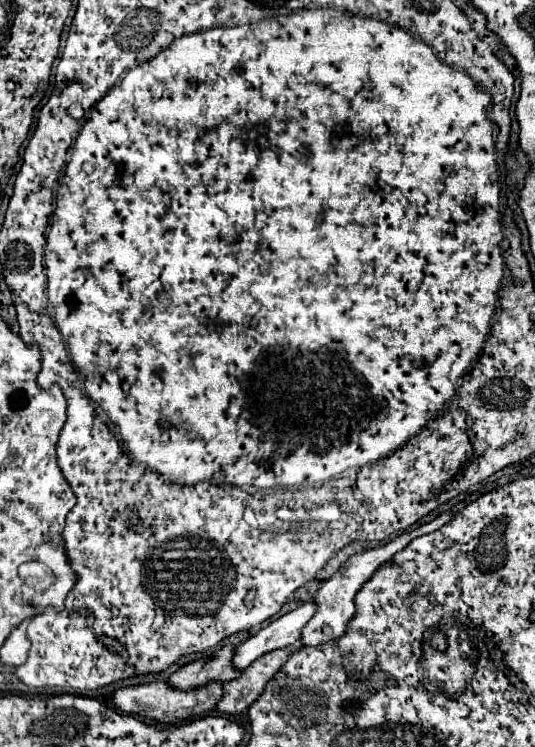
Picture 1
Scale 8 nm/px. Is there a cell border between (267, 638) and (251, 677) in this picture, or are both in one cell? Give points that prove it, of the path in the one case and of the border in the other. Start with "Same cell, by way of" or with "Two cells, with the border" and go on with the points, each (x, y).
Two cells, with the border (240, 672), (248, 668), (254, 660), (270, 652), (285, 649), (286, 646), (294, 645), (298, 640), (301, 640)

